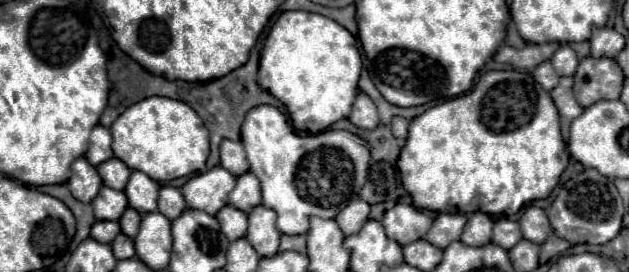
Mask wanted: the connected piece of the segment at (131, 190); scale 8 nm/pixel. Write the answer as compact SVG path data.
M133 171L125 187L129 207L137 209L139 213L157 211L157 191L159 191L159 183L141 171Z

